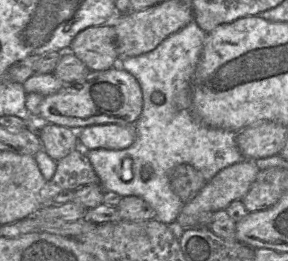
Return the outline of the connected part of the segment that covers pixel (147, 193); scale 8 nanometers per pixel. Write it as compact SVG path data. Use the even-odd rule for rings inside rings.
M193 19L188 25L170 35L151 52L136 57L120 58L113 68L130 73L138 81L143 95L142 113L135 123L136 139L130 147L123 150L95 149L85 151L89 162L99 177L99 185L104 191L114 192L122 198L129 196L142 198L154 209L155 220L168 225L168 228L178 240L180 240L185 231L177 222L177 218L185 203L171 188L170 171L177 165L189 164L201 172L208 182L221 170L245 160L237 146L236 133L205 126L192 113L191 82L206 36L207 34ZM144 167L151 167L153 170L152 177L147 181L141 178L141 172ZM122 169L126 173L132 172L132 179L130 181L122 181Z

